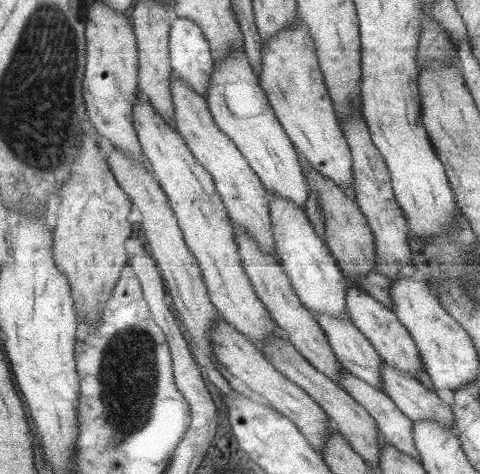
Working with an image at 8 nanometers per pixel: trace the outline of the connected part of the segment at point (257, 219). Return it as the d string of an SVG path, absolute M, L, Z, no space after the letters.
M175 74L172 79L172 91L176 102L177 121L176 128L186 138L188 146L198 159L204 162L204 166L217 180L218 189L221 191L230 215L236 225L250 229L256 243L260 243L260 249L266 251L266 255L276 256L276 242L274 242L273 223L270 220L270 205L266 184L261 175L253 168L253 164L244 155L238 144L222 131L218 125L212 108L210 108L207 96L194 91L180 75Z

